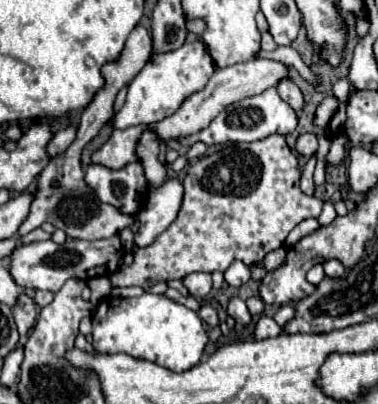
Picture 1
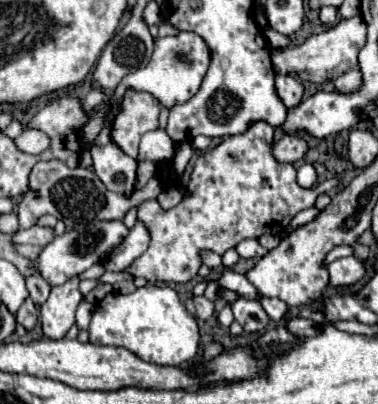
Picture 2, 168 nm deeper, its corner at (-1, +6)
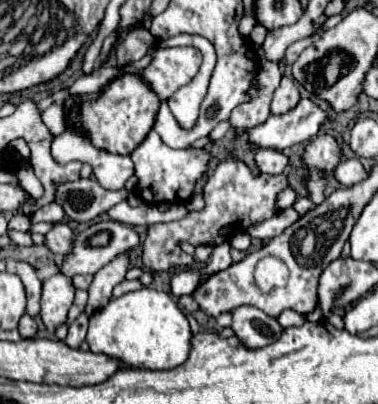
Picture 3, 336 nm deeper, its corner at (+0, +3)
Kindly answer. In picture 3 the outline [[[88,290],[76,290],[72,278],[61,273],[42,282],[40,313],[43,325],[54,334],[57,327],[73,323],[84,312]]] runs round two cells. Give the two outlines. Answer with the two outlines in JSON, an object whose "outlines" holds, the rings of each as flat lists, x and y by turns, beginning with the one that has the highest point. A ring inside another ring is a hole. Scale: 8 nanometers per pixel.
{"outlines":[[[56,273,42,282,40,313,38,314,49,334,54,334,57,327,66,324,75,294,76,287,73,286,72,278,65,277,61,273]],[[76,290,73,305,68,313,68,319,66,321,67,326,69,326,70,323,73,323,73,321,79,317,79,314,84,312,87,300,88,290]]]}

